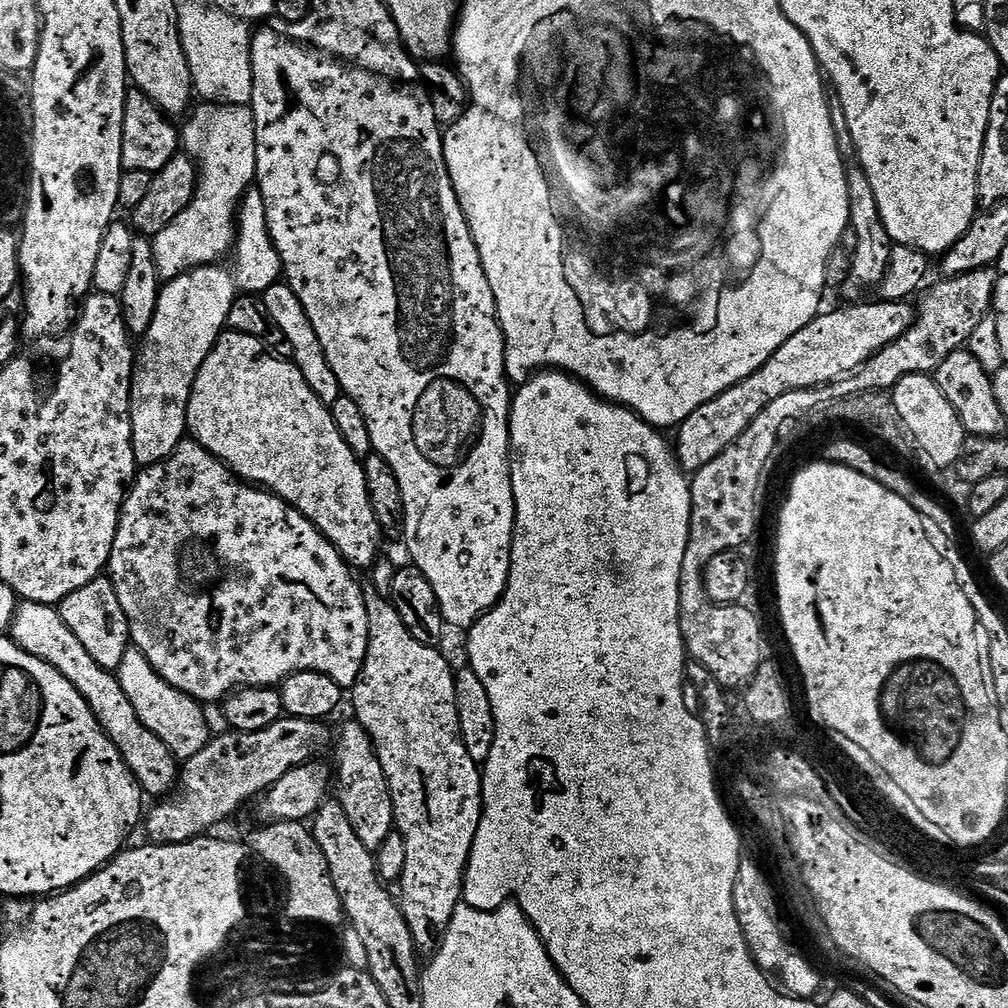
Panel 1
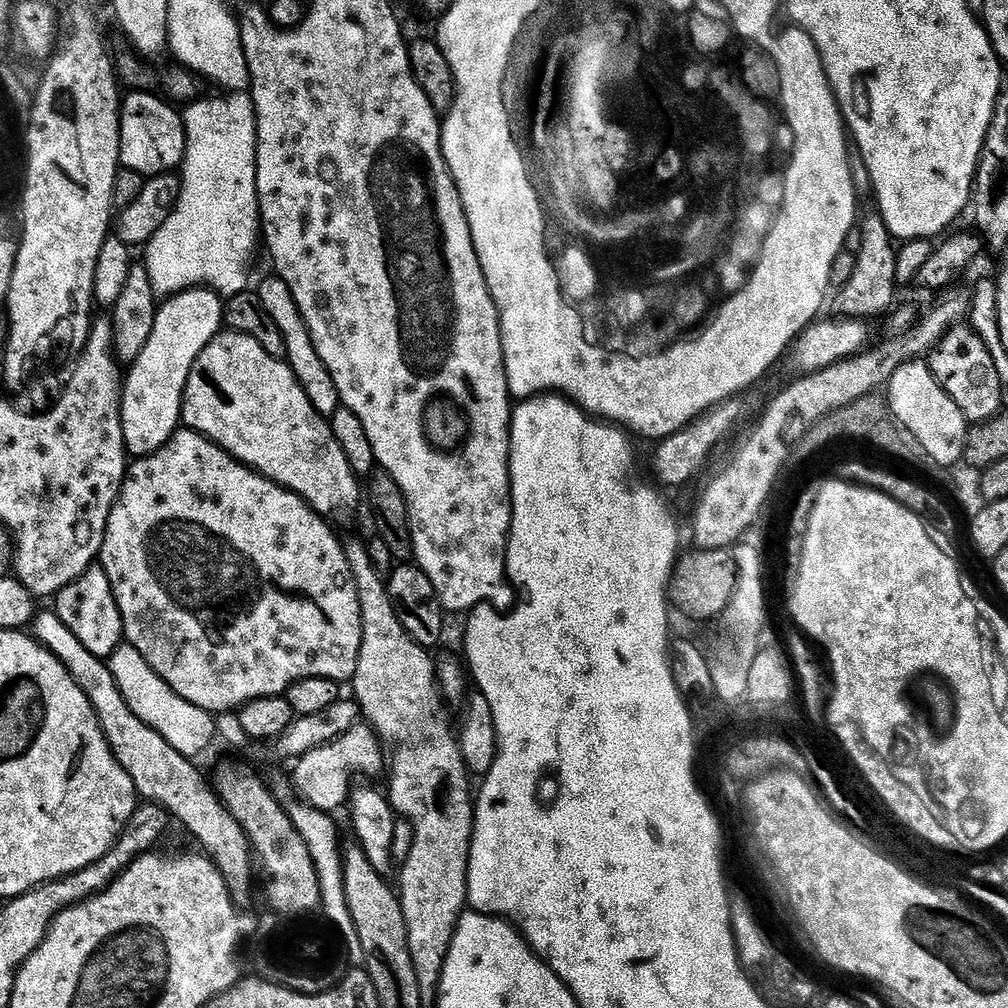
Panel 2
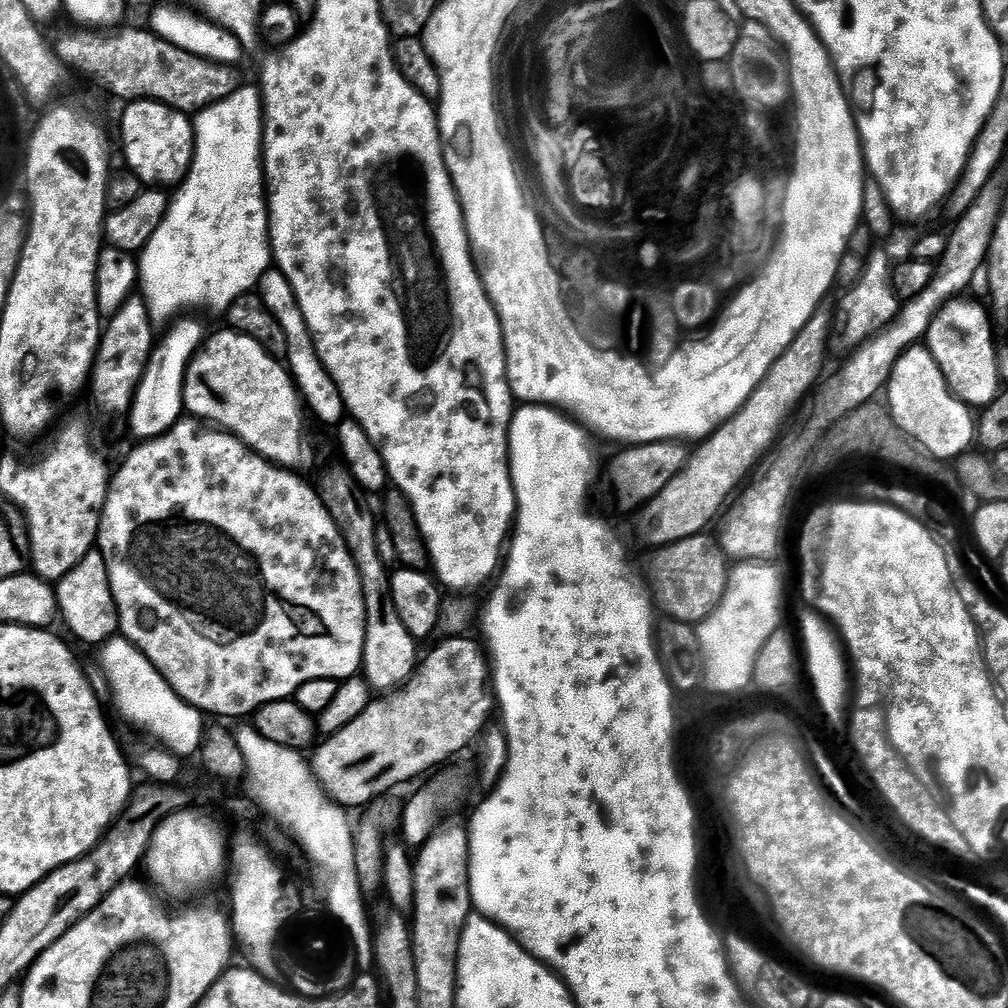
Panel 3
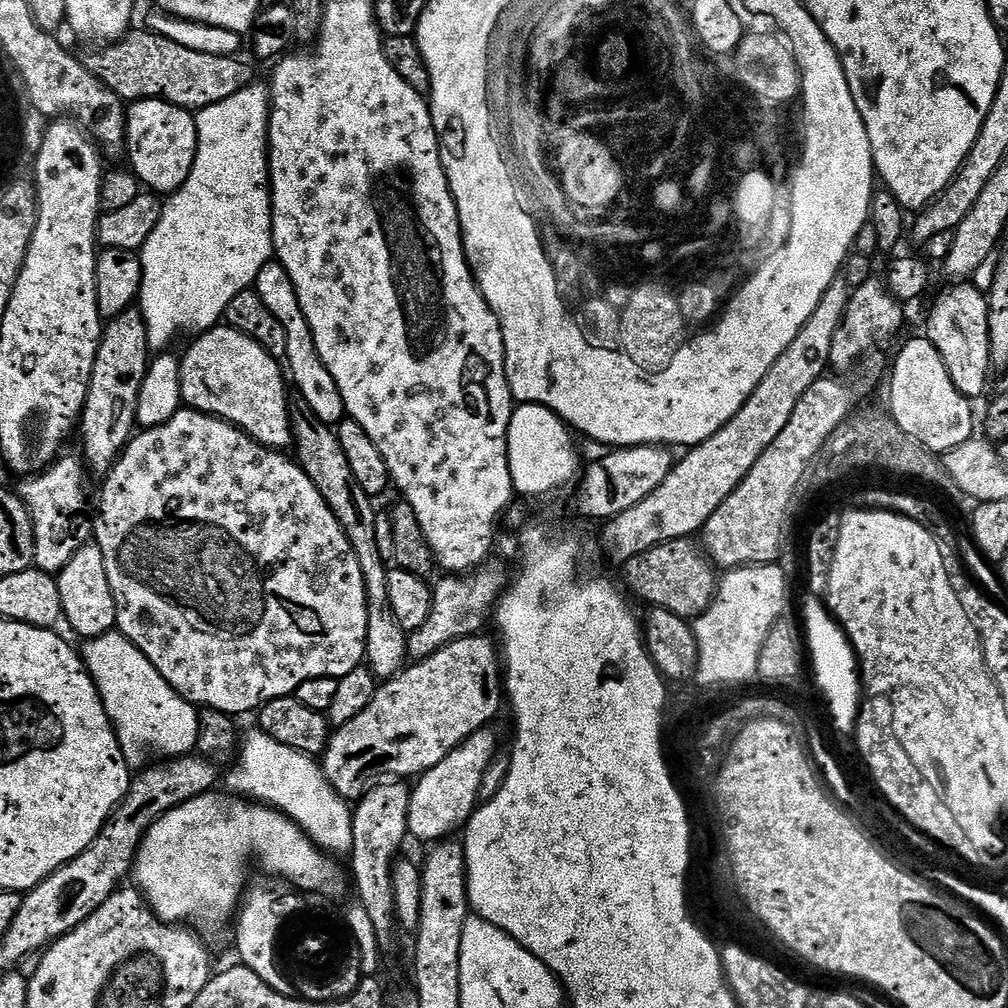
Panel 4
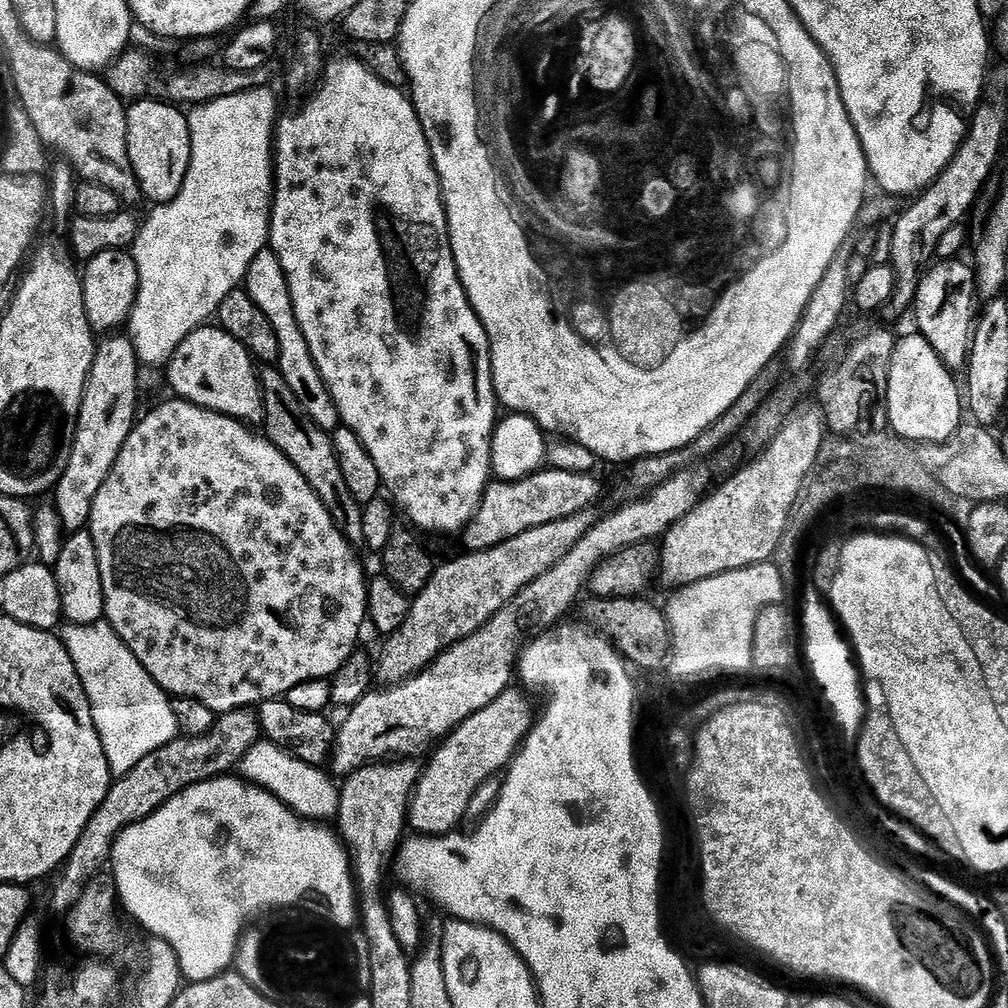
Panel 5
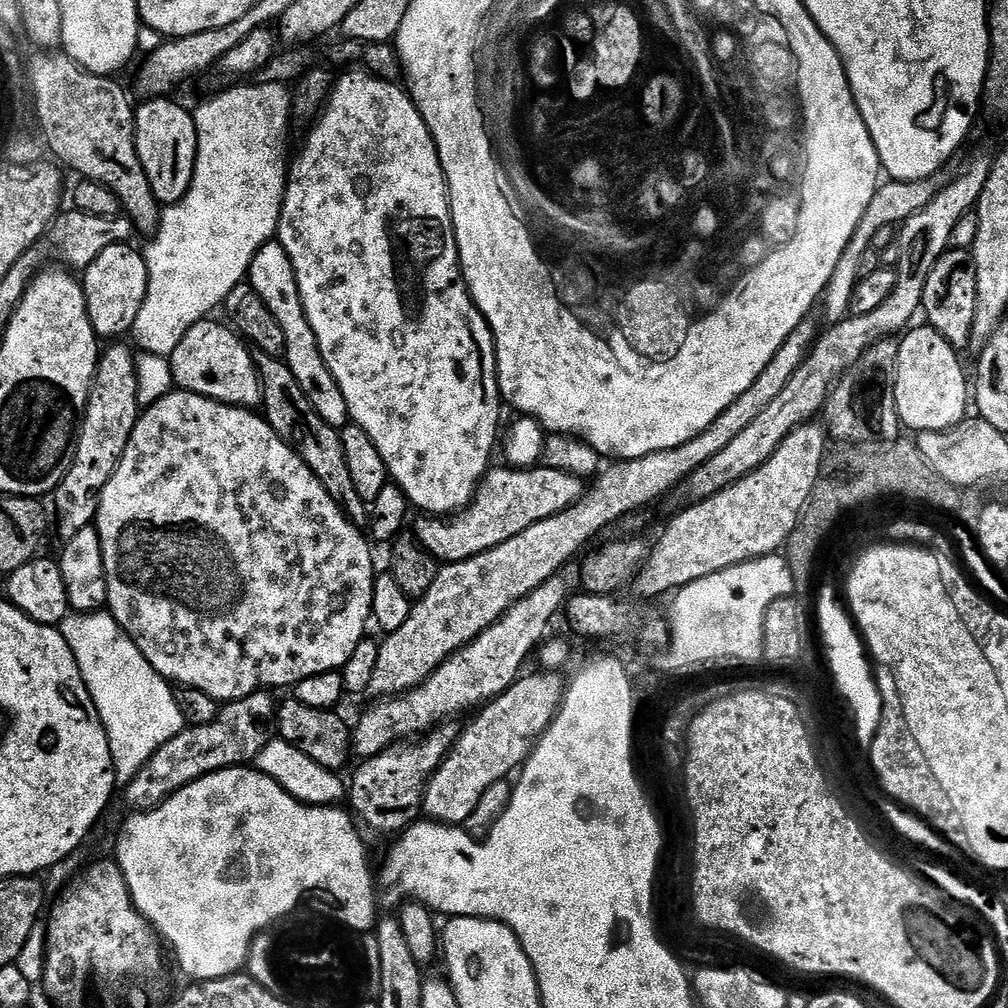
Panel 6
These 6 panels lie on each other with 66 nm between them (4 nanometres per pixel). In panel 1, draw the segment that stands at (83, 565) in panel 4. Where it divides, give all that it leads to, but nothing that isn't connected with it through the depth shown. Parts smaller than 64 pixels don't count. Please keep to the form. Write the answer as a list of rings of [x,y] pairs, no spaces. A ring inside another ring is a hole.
[[[101,574],[94,578],[94,582],[86,582],[82,590],[74,590],[74,594],[61,600],[58,607],[62,622],[74,630],[74,638],[82,642],[82,647],[88,651],[90,658],[94,658],[94,662],[98,662],[98,666],[108,672],[116,672],[122,662],[122,654],[126,654],[130,647],[130,637],[122,602],[118,602],[118,594],[107,575]]]

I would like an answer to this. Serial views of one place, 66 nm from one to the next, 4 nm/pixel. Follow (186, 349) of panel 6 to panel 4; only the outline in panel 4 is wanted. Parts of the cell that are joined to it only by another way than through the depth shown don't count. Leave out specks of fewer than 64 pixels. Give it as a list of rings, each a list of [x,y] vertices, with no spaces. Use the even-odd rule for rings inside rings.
[[[217,326],[201,331],[200,336],[188,348],[188,353],[180,360],[180,395],[187,407],[195,408],[197,412],[207,412],[219,420],[227,420],[242,429],[253,440],[273,450],[284,450],[293,443],[292,418],[288,392],[284,389],[286,376],[282,371],[281,361],[276,360],[258,342],[246,338],[238,330],[227,326]]]

